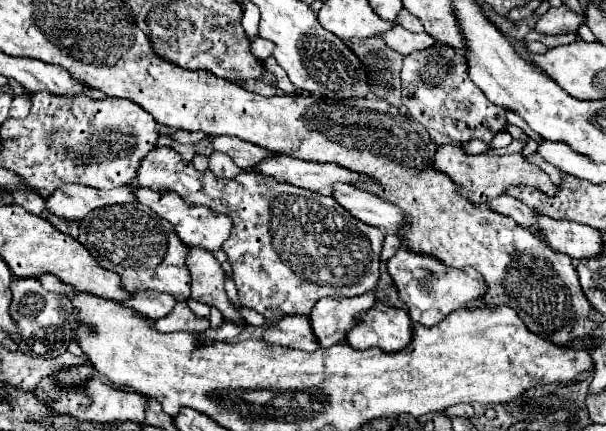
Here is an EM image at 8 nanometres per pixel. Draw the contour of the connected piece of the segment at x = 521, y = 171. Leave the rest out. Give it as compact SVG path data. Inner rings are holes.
M442 145L442 147L438 147L438 151L434 155L434 167L438 171L446 173L462 189L462 195L466 195L476 205L488 203L494 197L504 195L510 185L530 185L530 187L540 189L544 195L558 193L558 187L550 181L550 177L546 173L542 173L542 169L532 165L522 153L512 153L512 155L502 155L502 157L486 155L486 153L484 155L466 155L460 145Z

